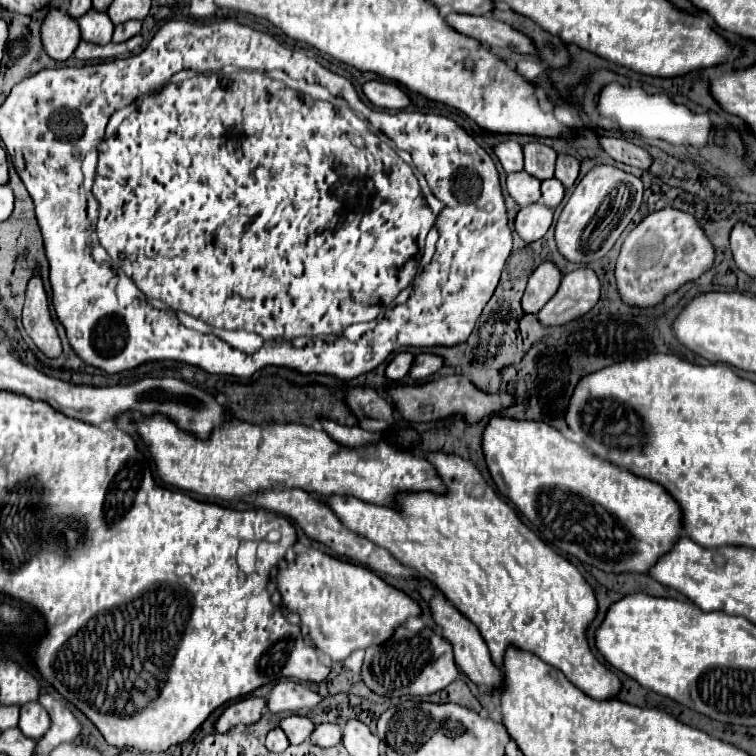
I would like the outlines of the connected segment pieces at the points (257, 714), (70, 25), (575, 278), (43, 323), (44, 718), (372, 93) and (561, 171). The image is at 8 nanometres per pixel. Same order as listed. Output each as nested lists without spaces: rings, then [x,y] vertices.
[[[248,697],[236,703],[230,703],[214,723],[214,729],[218,733],[226,733],[230,727],[236,727],[238,723],[244,723],[244,725],[256,723],[262,717],[264,707],[266,707],[266,699],[262,697]]]
[[[50,9],[42,21],[40,37],[46,53],[52,59],[68,59],[80,43],[80,27],[74,17],[62,9]]]
[[[580,267],[562,277],[554,297],[538,311],[544,327],[560,327],[586,315],[600,297],[600,281],[592,269]]]
[[[38,271],[28,283],[26,289],[26,305],[22,313],[22,325],[30,339],[36,343],[36,347],[50,359],[56,359],[62,353],[60,337],[56,333],[56,325],[50,317],[50,305],[48,297],[42,285],[42,279]]]
[[[38,701],[26,703],[26,707],[20,709],[20,729],[26,737],[40,739],[50,729],[48,711]]]
[[[366,81],[362,85],[366,99],[380,109],[406,109],[410,105],[408,95],[392,81]]]
[[[558,155],[554,177],[556,177],[558,181],[562,181],[562,185],[564,185],[566,189],[574,185],[574,181],[576,181],[576,177],[578,177],[578,171],[580,171],[580,163],[578,163],[574,157],[570,157],[570,155]]]

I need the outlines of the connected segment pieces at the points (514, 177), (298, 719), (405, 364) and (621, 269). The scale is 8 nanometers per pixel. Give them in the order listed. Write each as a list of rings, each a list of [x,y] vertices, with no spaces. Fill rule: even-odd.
[[[526,171],[520,173],[510,173],[506,177],[506,189],[510,197],[520,205],[526,207],[534,201],[540,201],[540,181],[528,175]]]
[[[290,715],[280,721],[280,729],[286,733],[286,737],[292,745],[298,745],[298,743],[310,739],[310,735],[314,731],[314,723],[302,715]]]
[[[398,353],[390,361],[390,365],[386,367],[386,379],[390,379],[390,381],[404,379],[410,371],[410,365],[412,365],[412,355],[410,353]]]
[[[672,207],[654,211],[646,215],[622,243],[614,269],[618,295],[630,307],[656,307],[668,295],[676,293],[684,283],[696,281],[710,271],[714,259],[714,245],[692,213]]]

